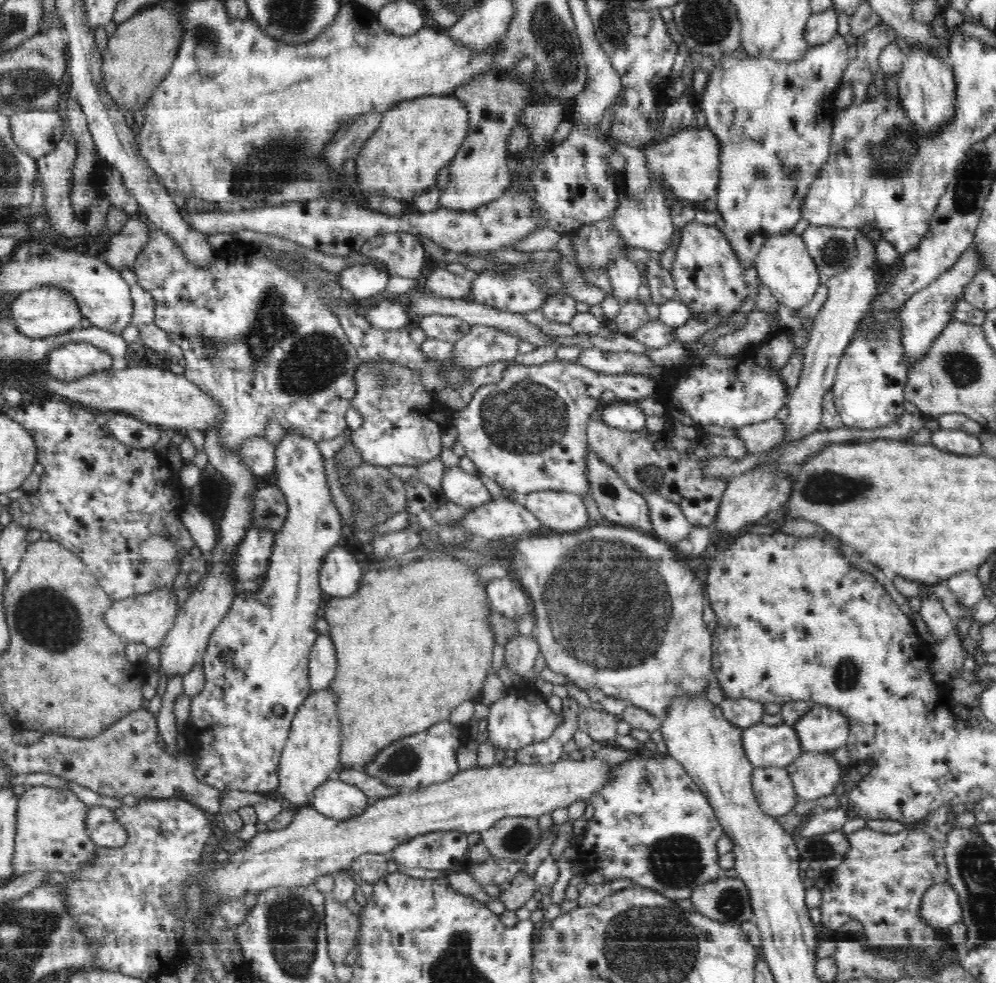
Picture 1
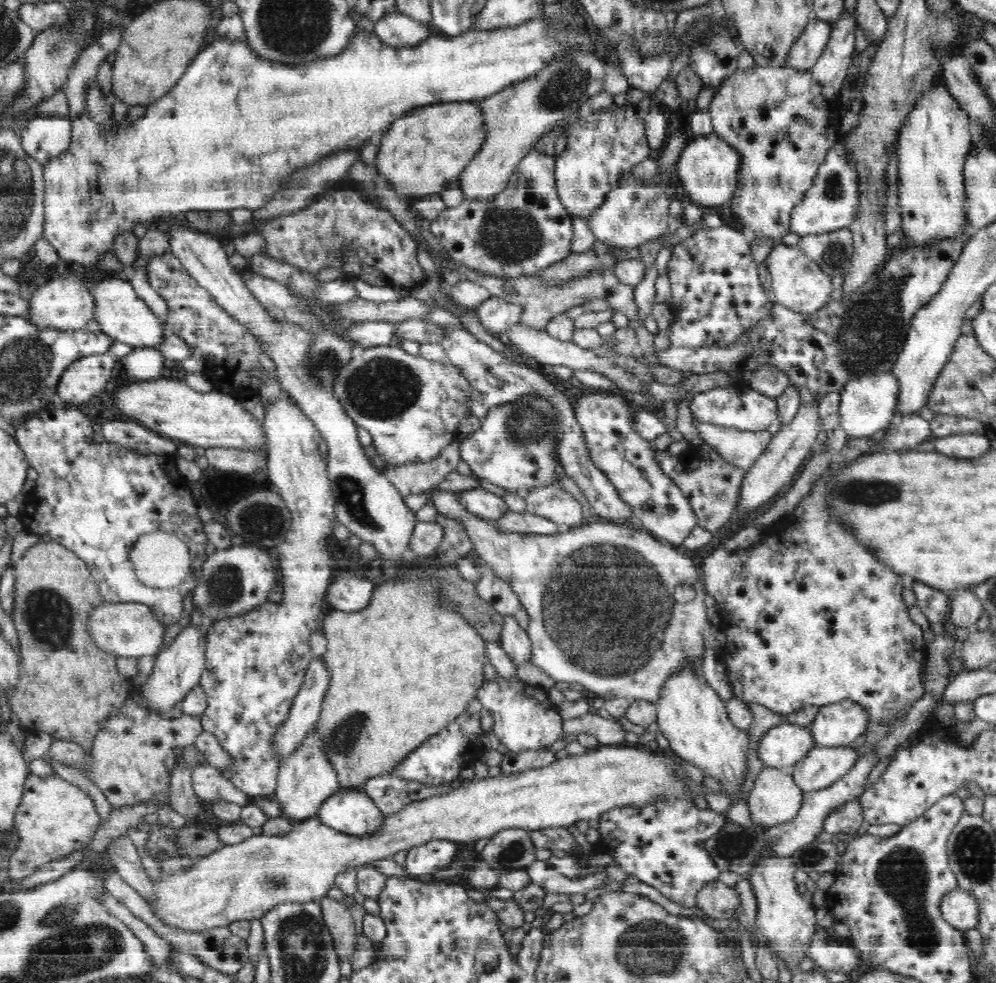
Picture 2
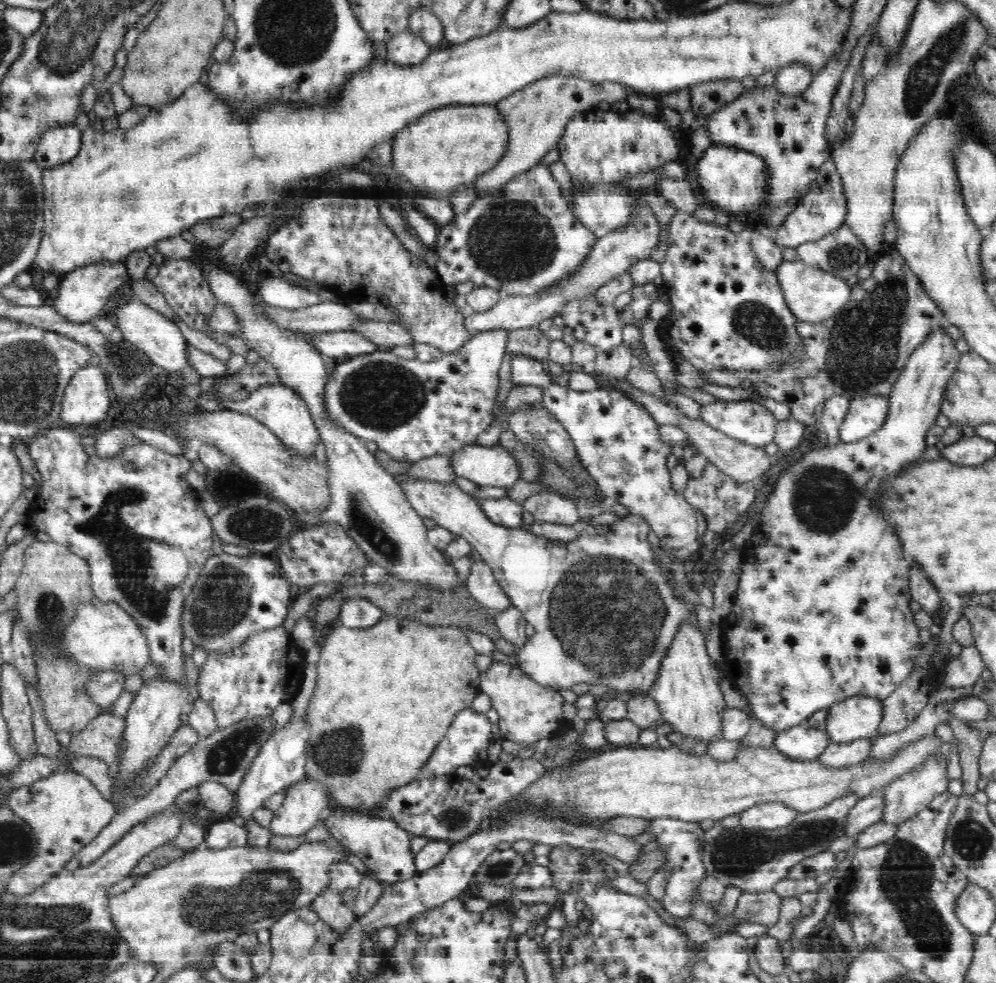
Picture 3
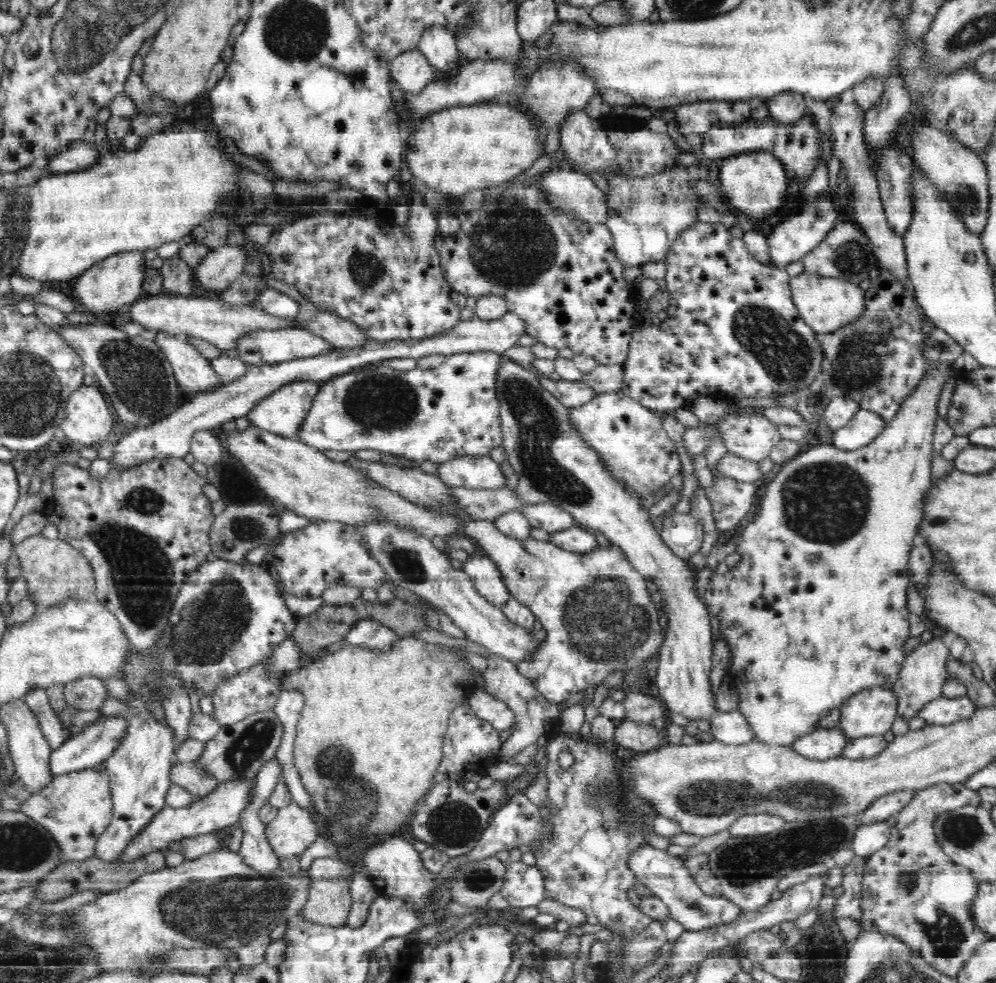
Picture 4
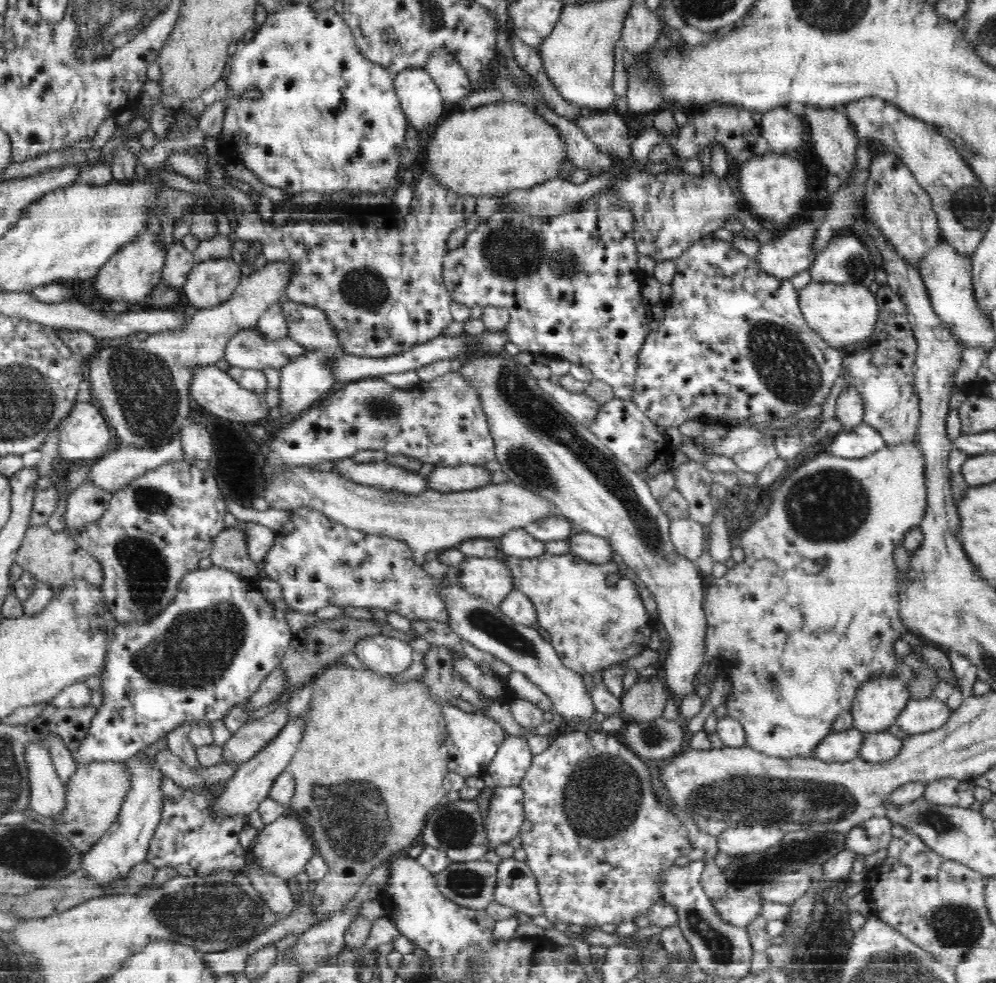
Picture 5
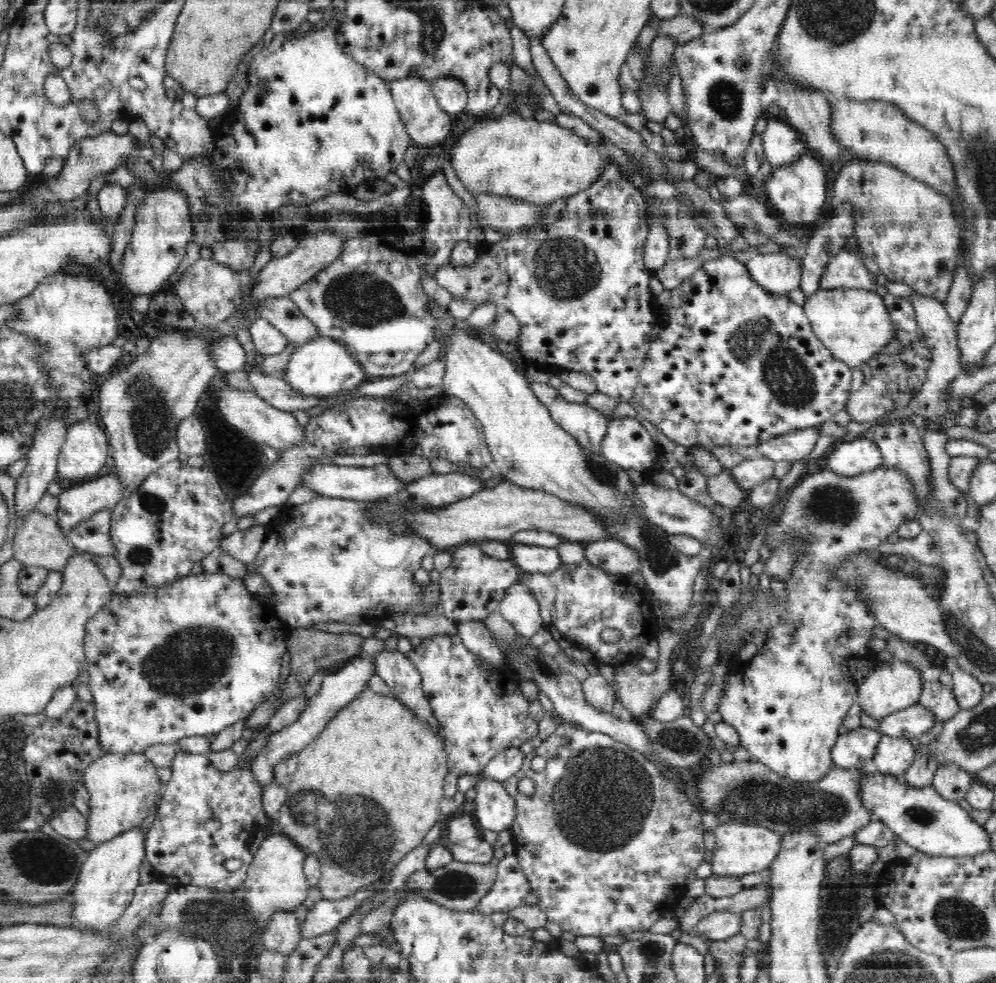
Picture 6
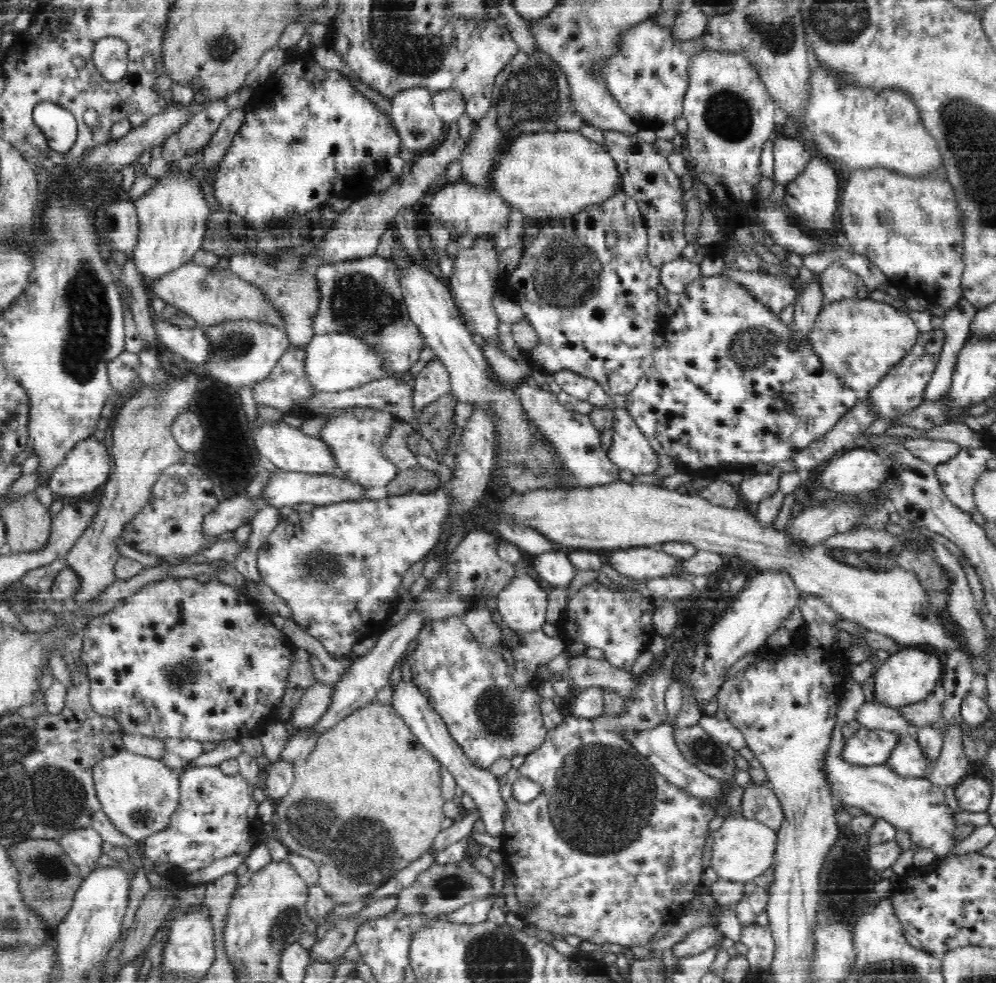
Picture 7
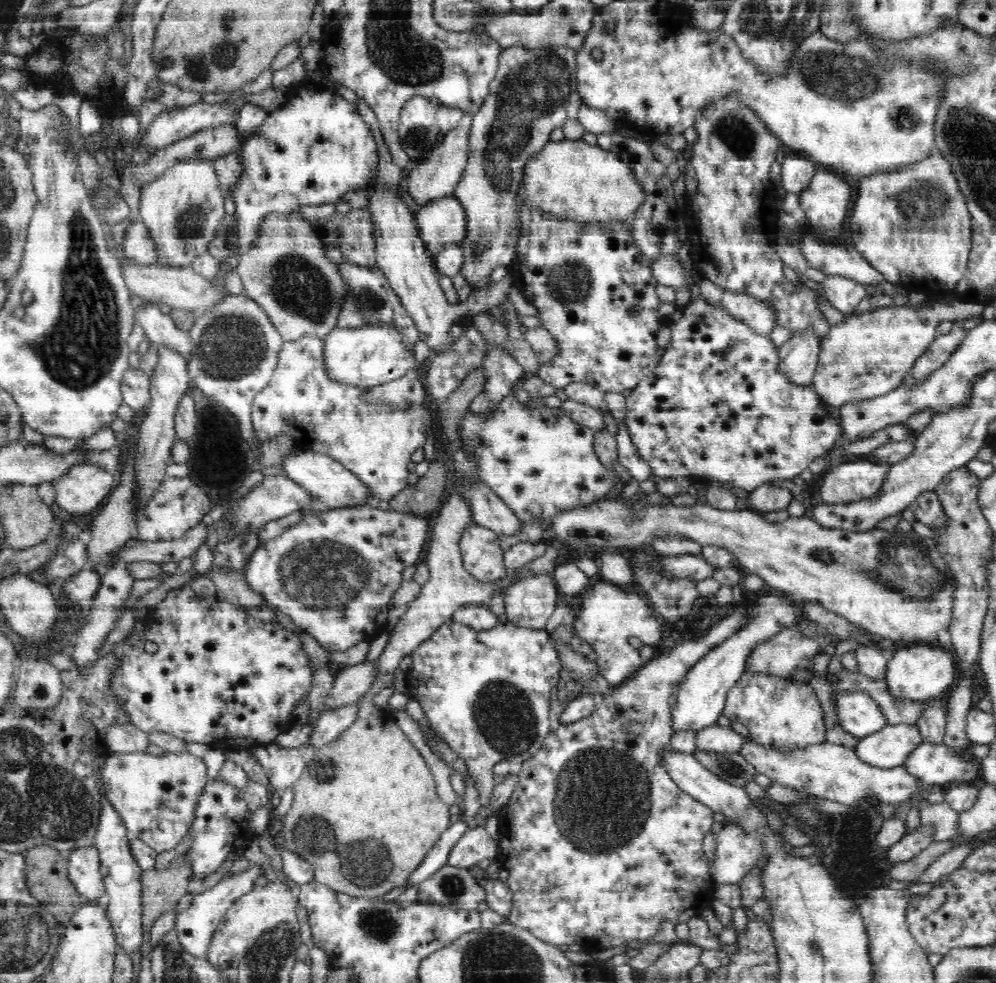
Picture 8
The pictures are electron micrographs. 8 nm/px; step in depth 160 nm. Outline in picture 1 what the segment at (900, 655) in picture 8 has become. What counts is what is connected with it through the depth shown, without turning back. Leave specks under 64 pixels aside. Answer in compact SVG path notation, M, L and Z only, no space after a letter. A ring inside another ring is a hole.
M815 703L793 726L801 738L802 751L826 753L848 745L849 719L840 710Z

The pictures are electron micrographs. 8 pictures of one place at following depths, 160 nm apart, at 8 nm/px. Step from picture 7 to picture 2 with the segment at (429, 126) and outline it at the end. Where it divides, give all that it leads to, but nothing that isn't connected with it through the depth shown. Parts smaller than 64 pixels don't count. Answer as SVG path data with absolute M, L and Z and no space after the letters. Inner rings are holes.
M400 12L386 16L384 20L374 22L375 34L392 49L416 48L431 36L424 23L418 23Z

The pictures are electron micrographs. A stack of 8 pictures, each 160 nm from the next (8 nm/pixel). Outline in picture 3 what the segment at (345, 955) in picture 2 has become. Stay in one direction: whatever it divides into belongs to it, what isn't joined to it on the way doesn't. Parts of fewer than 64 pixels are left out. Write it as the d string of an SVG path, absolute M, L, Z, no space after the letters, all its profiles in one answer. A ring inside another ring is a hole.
M331 888L323 889L315 896L310 908L322 922L332 926L338 933L343 933L355 922L352 908L347 907L339 896L339 892Z

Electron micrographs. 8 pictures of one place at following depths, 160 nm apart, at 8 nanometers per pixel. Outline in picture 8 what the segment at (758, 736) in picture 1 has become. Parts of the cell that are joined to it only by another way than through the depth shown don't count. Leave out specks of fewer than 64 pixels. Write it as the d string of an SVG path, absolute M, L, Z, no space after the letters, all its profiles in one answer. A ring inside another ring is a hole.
M909 723L886 725L880 732L862 738L856 755L878 768L894 768L903 764L908 754L922 744L921 731Z

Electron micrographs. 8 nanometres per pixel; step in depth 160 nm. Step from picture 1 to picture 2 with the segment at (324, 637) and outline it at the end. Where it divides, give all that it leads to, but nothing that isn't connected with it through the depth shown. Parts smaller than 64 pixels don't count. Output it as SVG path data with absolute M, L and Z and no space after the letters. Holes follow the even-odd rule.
M313 658L305 673L305 680L301 689L298 691L292 702L292 706L288 716L284 722L280 724L278 733L275 735L273 744L275 744L275 752L278 753L278 762L281 763L290 753L296 752L296 748L300 748L300 744L306 740L306 734L310 730L314 730L321 713L323 696L326 694L327 687L330 685L330 673L324 667L323 658Z

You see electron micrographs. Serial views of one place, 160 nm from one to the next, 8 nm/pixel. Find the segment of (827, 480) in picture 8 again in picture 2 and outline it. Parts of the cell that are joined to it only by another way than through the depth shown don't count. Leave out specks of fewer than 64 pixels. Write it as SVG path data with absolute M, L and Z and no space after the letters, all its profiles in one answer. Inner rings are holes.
M874 372L874 374L864 374L856 377L839 394L841 400L839 404L839 415L842 429L846 431L848 437L867 437L878 431L886 429L894 420L895 407L898 406L898 381L895 380L894 373Z

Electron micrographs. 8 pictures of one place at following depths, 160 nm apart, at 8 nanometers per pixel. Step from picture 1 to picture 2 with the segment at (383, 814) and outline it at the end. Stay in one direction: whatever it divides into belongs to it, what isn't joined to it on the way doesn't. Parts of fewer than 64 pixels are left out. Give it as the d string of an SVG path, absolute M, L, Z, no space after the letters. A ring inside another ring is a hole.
M604 745L596 748L596 752L589 751L586 754L581 755L569 755L568 757L563 757L554 761L550 766L545 766L539 769L530 769L522 772L517 772L511 775L498 775L498 776L487 776L485 778L473 777L472 779L465 779L462 784L457 783L456 787L442 793L441 795L434 795L424 800L419 800L404 806L397 813L385 815L386 822L382 826L382 830L376 834L376 836L370 836L370 838L362 838L360 836L347 836L346 833L340 833L336 829L332 829L329 826L322 824L322 821L318 816L302 821L294 822L293 829L283 835L265 835L262 830L256 833L254 836L247 838L244 842L239 842L238 844L223 845L222 848L214 850L210 854L202 856L200 862L196 862L188 872L184 874L170 874L166 876L162 882L156 884L158 888L158 902L156 904L147 904L153 916L163 922L165 926L169 928L174 928L174 930L179 930L179 932L190 932L190 933L202 933L206 930L214 930L216 928L228 928L230 924L236 924L242 921L249 921L253 918L262 918L266 912L270 912L280 904L285 902L308 902L308 901L318 901L322 896L327 896L328 890L332 889L335 884L335 879L342 873L346 872L346 869L356 869L357 867L362 867L368 865L374 860L382 860L383 858L392 858L394 854L400 852L400 850L408 850L413 846L420 846L422 843L430 842L431 840L451 840L459 844L471 843L480 840L482 838L489 838L494 833L497 833L502 829L528 829L538 830L548 827L566 827L568 828L570 824L574 824L576 820L592 820L592 818L600 818L604 814L608 814L610 810L614 808L646 808L656 802L666 802L662 798L666 796L682 796L686 794L690 798L690 790L692 792L702 792L704 794L704 788L702 786L696 786L694 782L688 782L686 780L682 782L684 778L678 774L678 764L672 760L672 758L666 758L666 756L652 756L650 752L644 752L644 747L639 746L629 746L623 745Z

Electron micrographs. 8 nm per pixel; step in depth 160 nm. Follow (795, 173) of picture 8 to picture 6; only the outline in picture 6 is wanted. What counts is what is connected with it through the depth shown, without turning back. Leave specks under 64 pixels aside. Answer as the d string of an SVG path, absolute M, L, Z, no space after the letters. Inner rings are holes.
M778 118L768 120L768 126L766 126L766 130L761 136L765 159L768 160L773 168L782 168L786 164L796 162L807 148L801 143L801 136L798 135L798 132L792 130L790 126L787 126Z

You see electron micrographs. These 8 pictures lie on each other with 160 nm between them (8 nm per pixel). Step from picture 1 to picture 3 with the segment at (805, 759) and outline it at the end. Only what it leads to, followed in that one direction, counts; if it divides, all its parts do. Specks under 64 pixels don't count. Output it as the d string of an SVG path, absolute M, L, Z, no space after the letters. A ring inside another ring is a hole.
M868 737L845 744L830 742L829 748L815 760L828 767L854 766L867 758L872 746L874 744Z

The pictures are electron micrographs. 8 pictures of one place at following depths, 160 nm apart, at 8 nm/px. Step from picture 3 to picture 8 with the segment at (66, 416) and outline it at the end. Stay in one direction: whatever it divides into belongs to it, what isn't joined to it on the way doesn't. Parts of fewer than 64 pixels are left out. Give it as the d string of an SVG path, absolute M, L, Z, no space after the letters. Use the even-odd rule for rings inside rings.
M80 464L52 485L55 488L55 502L60 508L70 514L86 514L112 494L114 477L93 464Z

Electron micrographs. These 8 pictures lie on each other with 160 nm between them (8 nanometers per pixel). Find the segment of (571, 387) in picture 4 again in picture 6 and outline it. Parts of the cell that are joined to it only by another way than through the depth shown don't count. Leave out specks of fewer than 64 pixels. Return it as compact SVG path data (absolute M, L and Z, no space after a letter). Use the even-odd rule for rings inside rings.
M530 381L530 390L535 399L550 412L551 420L570 434L583 450L593 456L600 456L601 442L608 428L607 416L596 412L587 403L576 404L562 398L559 389L548 383Z

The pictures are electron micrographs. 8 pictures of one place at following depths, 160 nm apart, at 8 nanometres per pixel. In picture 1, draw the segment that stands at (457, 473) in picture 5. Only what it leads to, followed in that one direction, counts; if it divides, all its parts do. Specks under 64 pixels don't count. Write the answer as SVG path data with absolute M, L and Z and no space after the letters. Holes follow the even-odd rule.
M552 360L542 365L524 365L516 361L493 383L486 383L474 391L469 405L454 411L457 440L465 448L465 455L476 468L495 480L502 488L513 491L519 497L538 491L566 491L581 497L592 497L588 481L587 426L592 414L602 402L604 390L612 390L616 397L628 403L648 397L656 398L656 381L644 375L632 373L608 374L592 371L578 361Z

